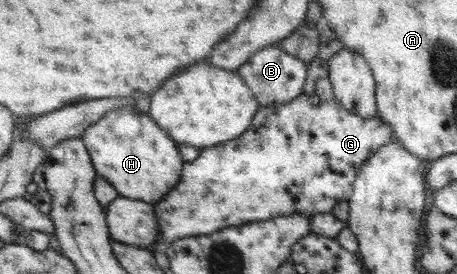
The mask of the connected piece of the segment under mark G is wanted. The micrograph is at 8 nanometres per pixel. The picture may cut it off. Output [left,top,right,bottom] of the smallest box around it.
[154,93,395,248]

